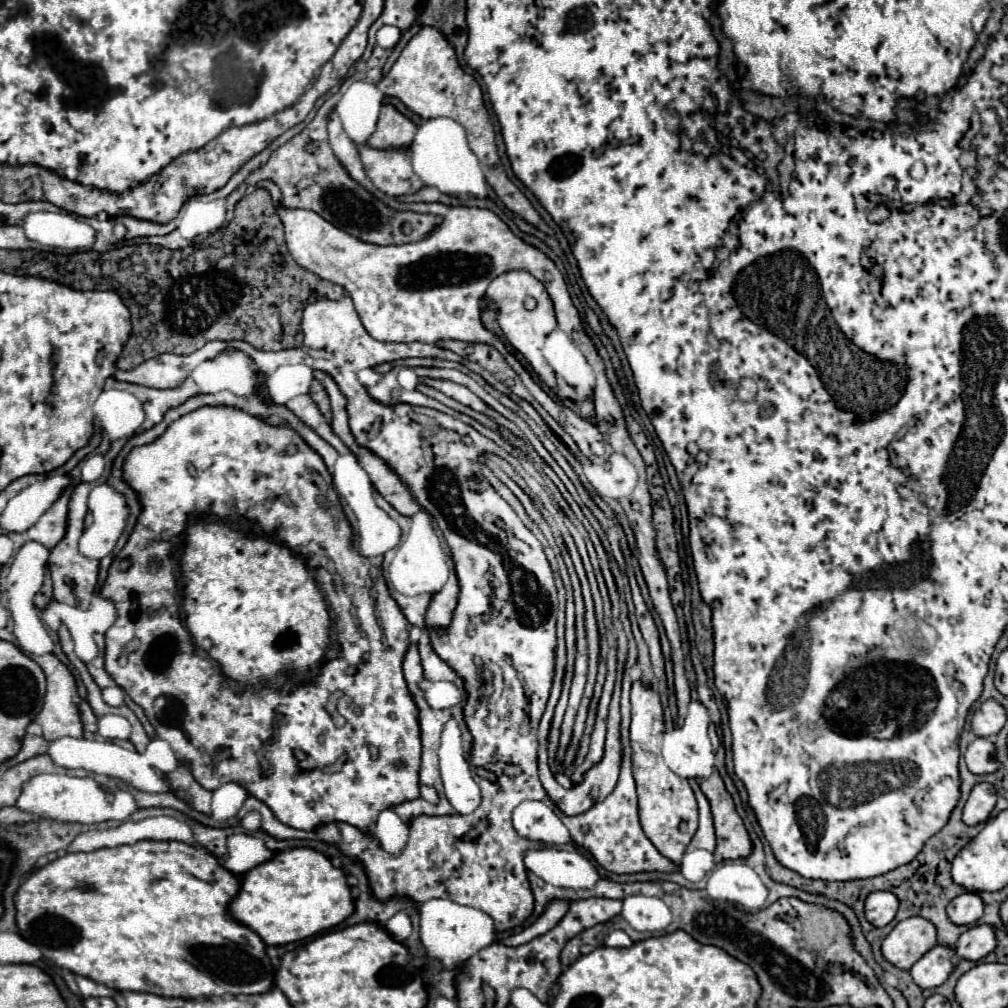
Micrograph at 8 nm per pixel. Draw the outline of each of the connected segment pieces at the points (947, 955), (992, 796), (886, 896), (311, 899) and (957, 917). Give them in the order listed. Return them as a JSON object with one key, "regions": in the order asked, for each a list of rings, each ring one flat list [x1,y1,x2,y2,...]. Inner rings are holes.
{"regions":[[[937,944,921,960,917,960,909,972,917,982,917,986,921,988,941,986,955,970,955,964,953,964,955,956,957,956,955,948]],[[981,782,973,786,971,796,963,808,963,822,973,826,979,822,985,822,995,808,997,802,997,790,989,782]],[[871,892,865,900,865,916,875,926,889,924,899,908,899,898,891,892]],[[291,848,277,852,269,862,243,876,237,898,229,904,229,914,237,922,255,930,269,946,281,946,315,936,321,930,343,924,355,910,347,876,331,860,313,848]],[[963,892,949,902,947,914,953,924,975,924,983,916,983,900,977,892]]]}

